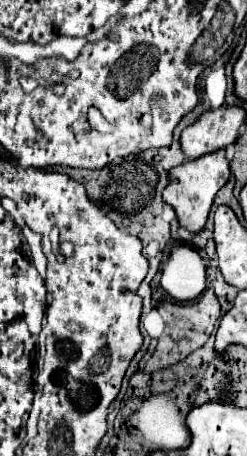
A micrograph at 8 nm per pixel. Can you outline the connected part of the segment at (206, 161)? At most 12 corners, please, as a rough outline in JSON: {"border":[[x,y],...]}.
{"border":[[225,149],[169,171],[163,199],[197,233],[231,171]]}

